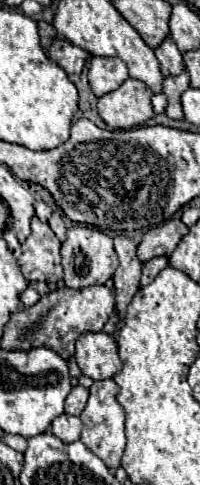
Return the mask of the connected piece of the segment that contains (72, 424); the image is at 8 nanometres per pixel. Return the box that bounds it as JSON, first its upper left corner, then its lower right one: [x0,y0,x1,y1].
[52,413,82,443]

